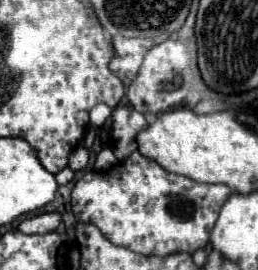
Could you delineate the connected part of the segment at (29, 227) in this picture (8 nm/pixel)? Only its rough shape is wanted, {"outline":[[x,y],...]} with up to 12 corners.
{"outline":[[39,213],[19,223],[21,233],[49,233],[59,213]]}

